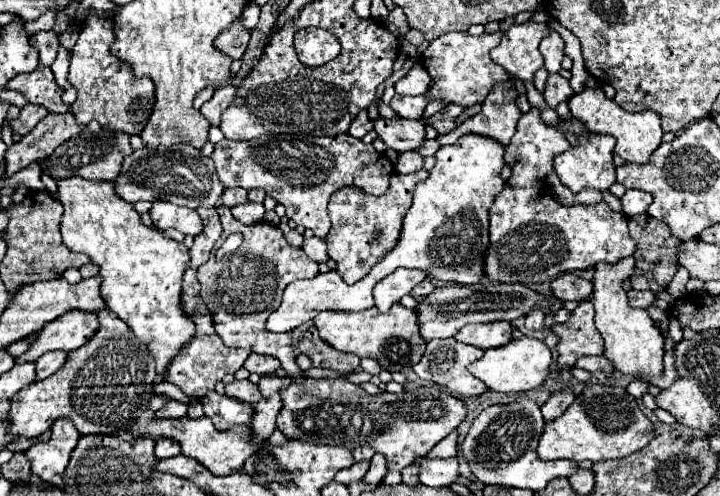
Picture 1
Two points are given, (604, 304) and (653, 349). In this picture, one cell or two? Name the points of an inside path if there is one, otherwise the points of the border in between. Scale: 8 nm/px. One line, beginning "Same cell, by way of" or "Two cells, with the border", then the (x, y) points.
Same cell, by way of (632, 332)

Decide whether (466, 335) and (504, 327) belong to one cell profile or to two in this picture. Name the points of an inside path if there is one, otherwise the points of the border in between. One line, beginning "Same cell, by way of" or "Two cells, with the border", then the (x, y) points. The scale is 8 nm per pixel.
Same cell, by way of (476, 339)

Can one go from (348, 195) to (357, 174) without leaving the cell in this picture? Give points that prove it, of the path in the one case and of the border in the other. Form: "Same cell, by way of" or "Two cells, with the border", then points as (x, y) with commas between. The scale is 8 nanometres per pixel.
Two cells, with the border (328, 214), (328, 203), (330, 197), (339, 188), (343, 188), (343, 186), (358, 186), (359, 188), (362, 188), (365, 192), (378, 196)

